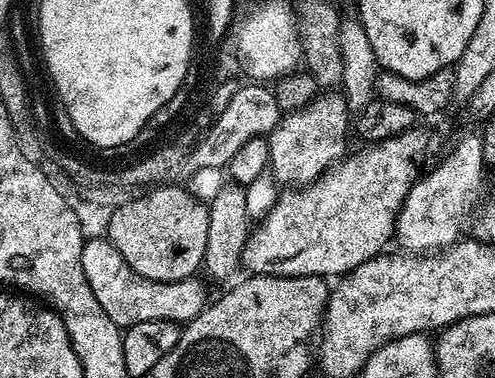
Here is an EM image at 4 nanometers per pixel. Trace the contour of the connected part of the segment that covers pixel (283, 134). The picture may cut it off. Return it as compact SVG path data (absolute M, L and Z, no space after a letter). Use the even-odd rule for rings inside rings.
M326 91L308 106L287 112L269 134L270 167L282 187L310 185L332 165L347 156L346 132L352 129L352 113L346 107L345 96L338 91Z

